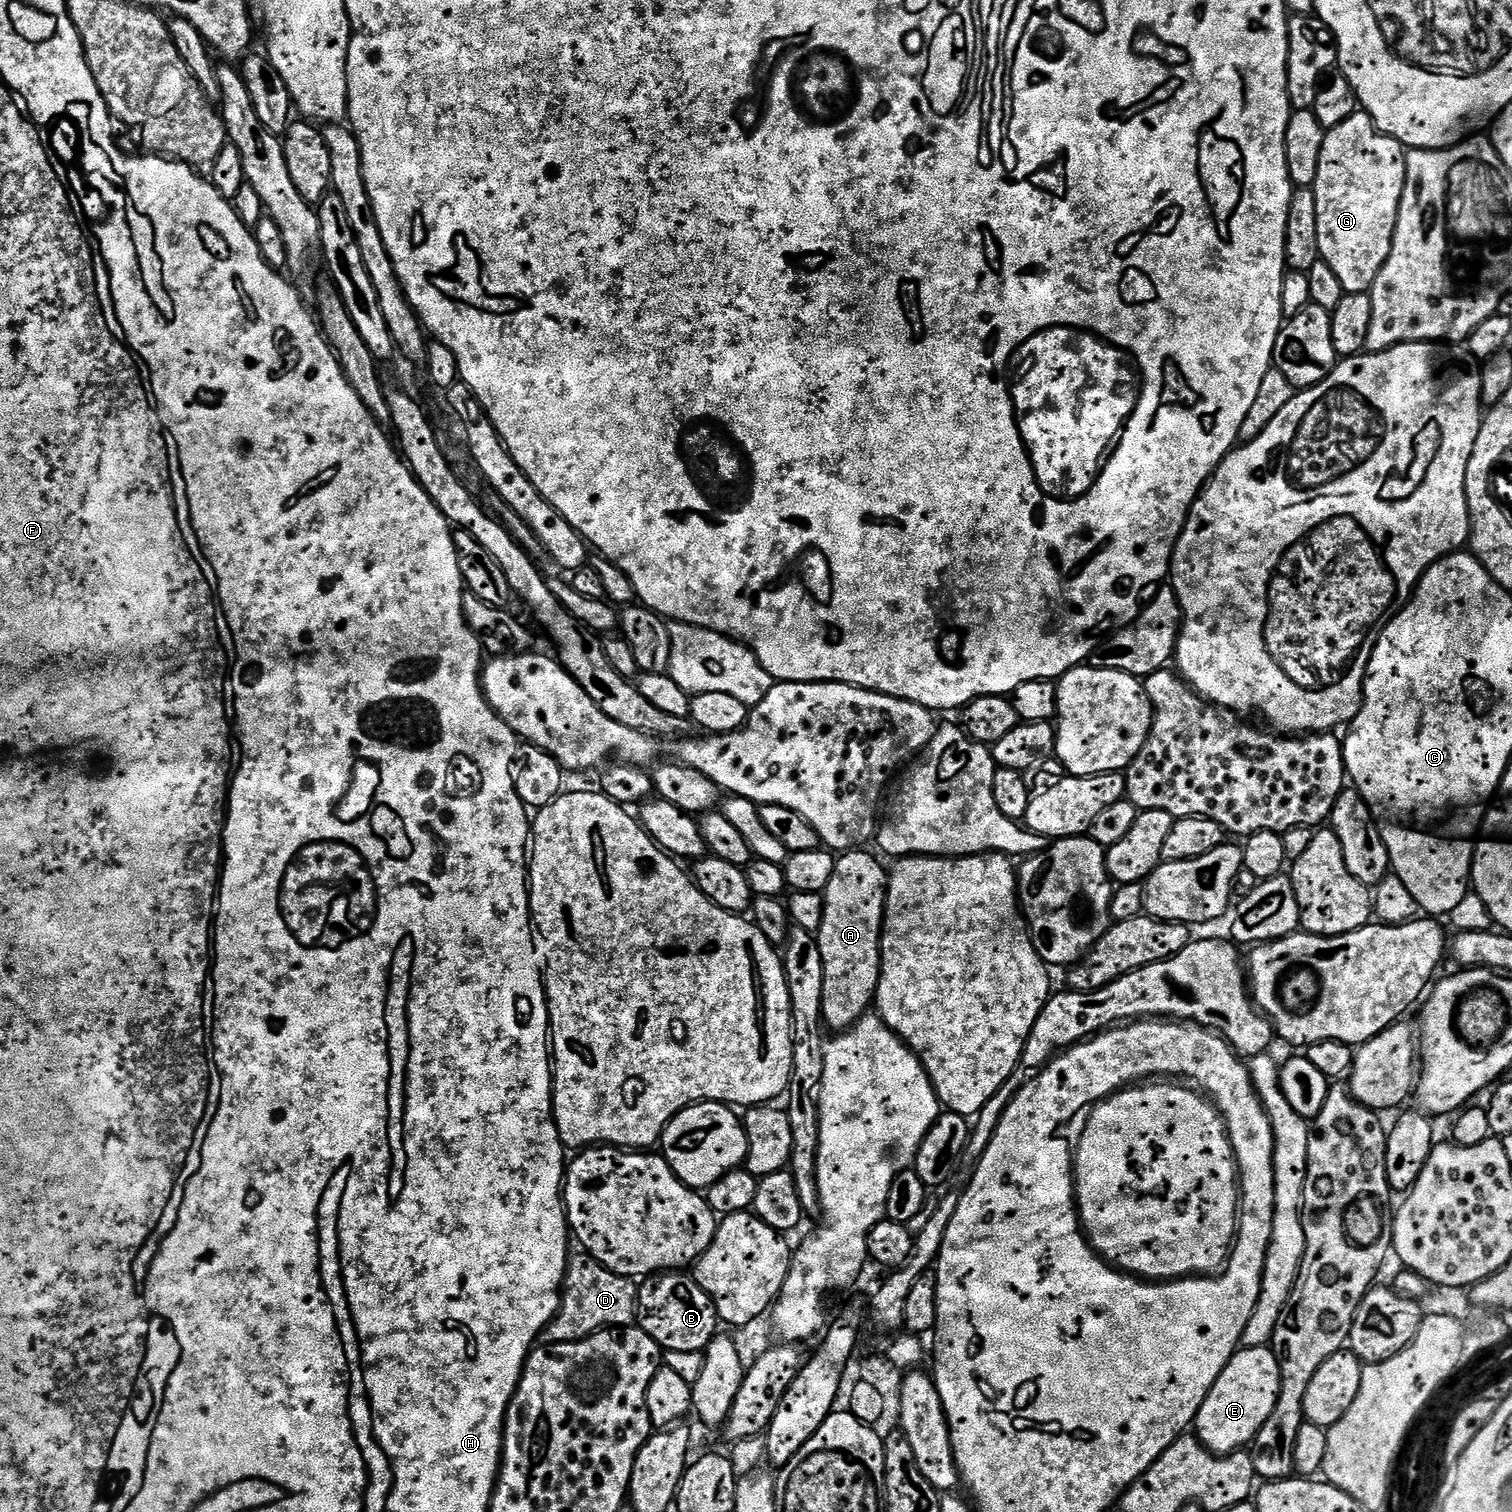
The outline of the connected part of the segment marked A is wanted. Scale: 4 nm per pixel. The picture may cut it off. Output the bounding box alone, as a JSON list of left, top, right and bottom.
[818,850,889,1030]

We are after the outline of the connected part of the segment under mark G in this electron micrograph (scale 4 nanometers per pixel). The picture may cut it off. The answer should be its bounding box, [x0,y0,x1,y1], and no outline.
[1314,110,1406,293]

